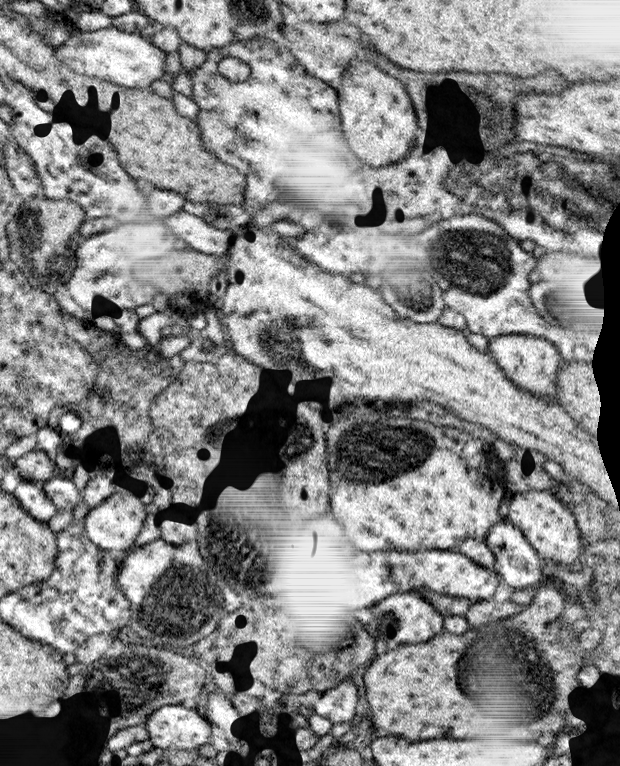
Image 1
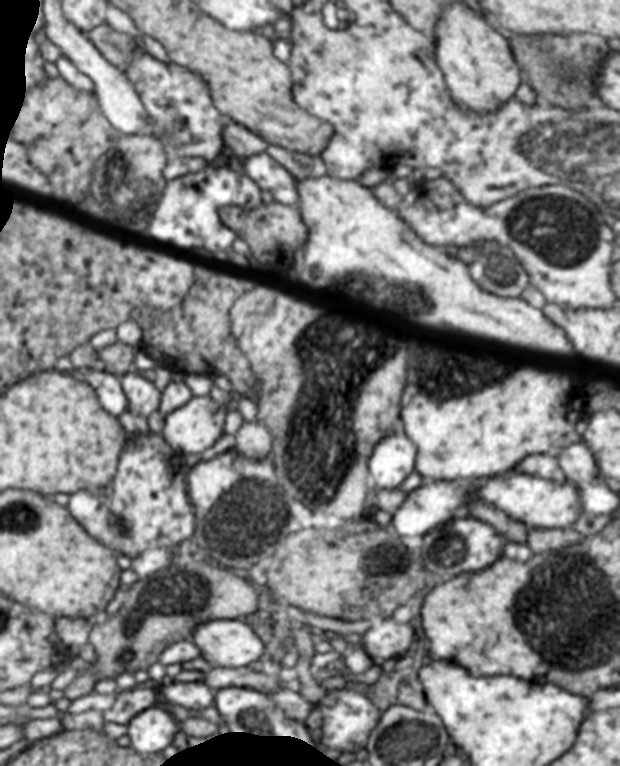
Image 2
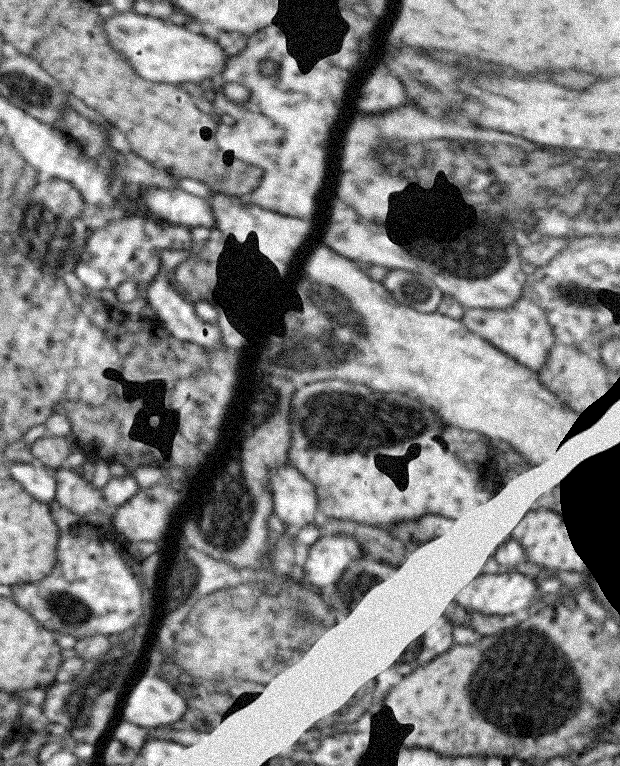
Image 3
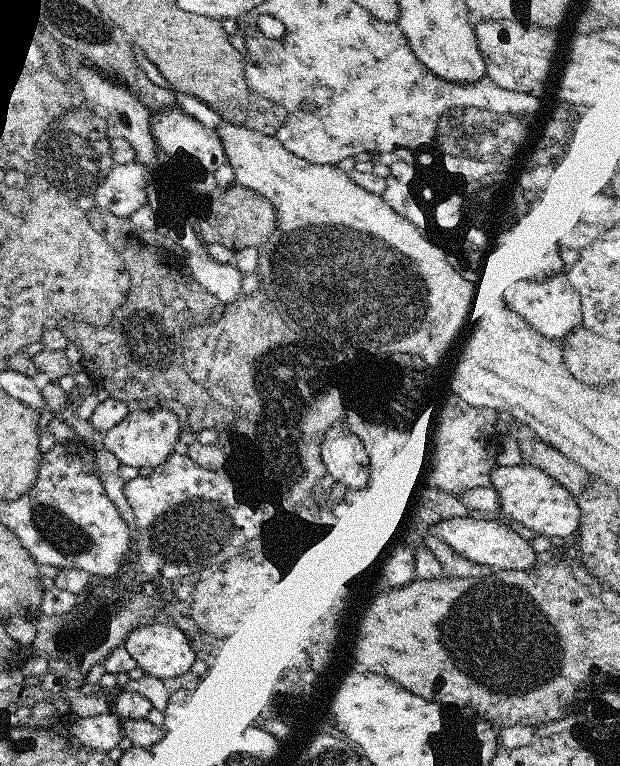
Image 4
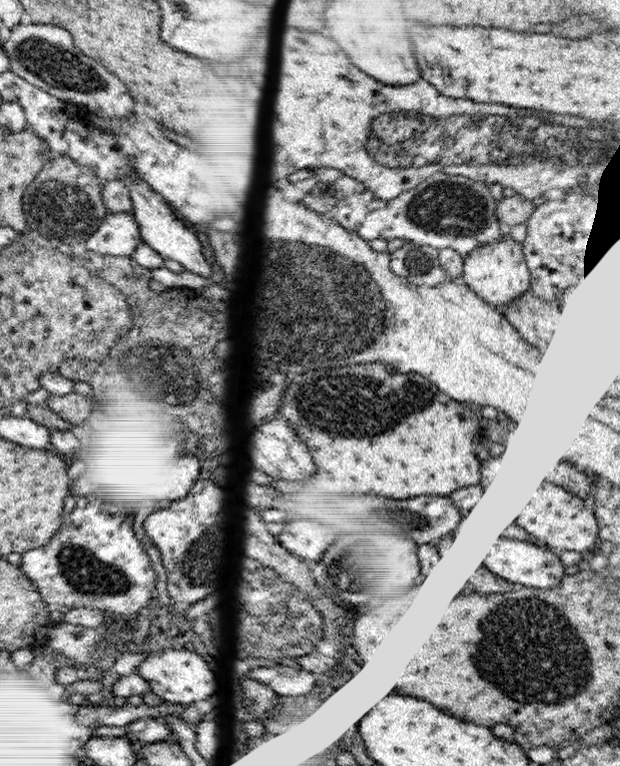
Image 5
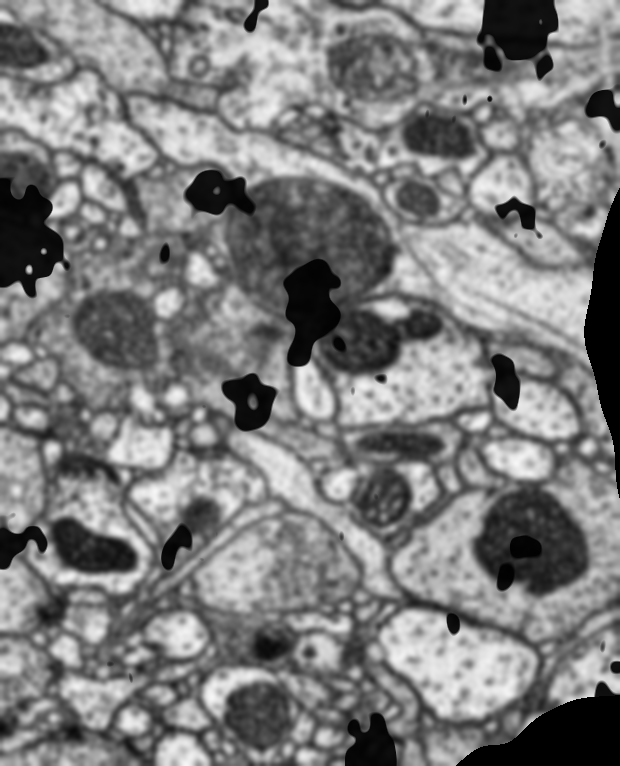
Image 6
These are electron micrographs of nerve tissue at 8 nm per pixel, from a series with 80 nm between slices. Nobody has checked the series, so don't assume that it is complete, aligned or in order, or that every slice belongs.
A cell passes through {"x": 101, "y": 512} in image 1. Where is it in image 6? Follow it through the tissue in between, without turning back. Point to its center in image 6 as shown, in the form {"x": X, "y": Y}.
{"x": 136, "y": 446}

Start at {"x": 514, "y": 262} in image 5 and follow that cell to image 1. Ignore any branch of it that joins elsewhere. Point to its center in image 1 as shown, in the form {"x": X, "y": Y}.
{"x": 531, "y": 363}

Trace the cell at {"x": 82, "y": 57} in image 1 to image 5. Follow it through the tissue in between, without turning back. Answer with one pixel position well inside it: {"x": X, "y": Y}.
{"x": 212, "y": 25}

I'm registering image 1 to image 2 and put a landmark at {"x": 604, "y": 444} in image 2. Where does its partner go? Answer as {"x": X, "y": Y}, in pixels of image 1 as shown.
{"x": 525, "y": 524}

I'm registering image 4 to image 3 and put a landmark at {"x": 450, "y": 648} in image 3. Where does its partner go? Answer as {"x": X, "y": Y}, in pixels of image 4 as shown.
{"x": 416, "y": 584}

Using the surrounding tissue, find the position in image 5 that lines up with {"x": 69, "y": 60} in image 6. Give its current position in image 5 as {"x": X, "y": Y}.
{"x": 128, "y": 94}

